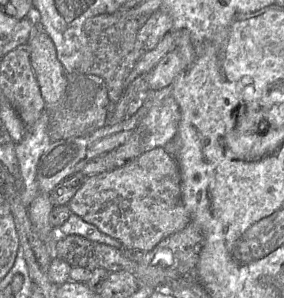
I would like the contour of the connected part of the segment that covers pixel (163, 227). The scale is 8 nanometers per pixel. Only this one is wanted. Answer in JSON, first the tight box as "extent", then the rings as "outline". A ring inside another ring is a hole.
{"extent":[68,148,191,251],"outline":[[[163,148],[143,152],[125,167],[89,176],[68,207],[100,232],[121,242],[128,251],[150,251],[191,221],[182,199],[177,161]]]}

